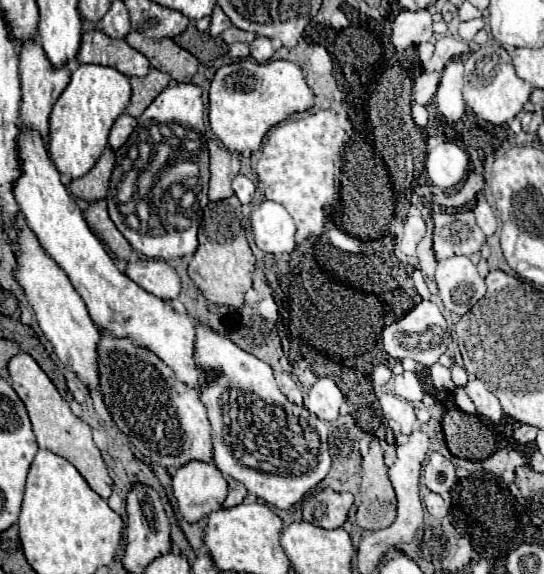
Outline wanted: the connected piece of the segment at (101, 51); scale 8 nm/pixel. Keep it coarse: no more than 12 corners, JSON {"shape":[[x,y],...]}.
{"shape":[[100,29],[82,35],[78,61],[146,77],[150,63]]}

